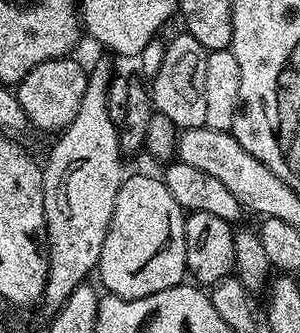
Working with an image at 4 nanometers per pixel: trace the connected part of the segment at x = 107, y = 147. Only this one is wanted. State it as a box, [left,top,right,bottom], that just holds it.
[43,65,123,311]

